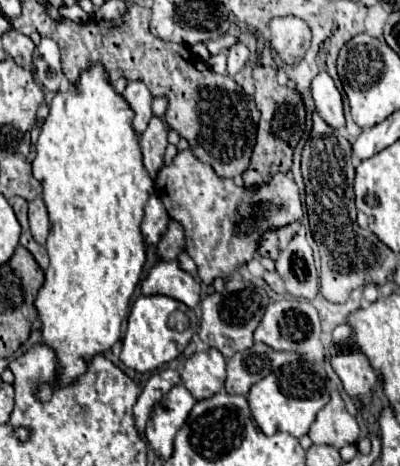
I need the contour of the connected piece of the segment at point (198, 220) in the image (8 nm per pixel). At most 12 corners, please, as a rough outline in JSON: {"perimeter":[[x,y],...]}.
{"perimeter":[[180,151],[156,195],[206,283],[304,215],[290,173],[246,191]]}

